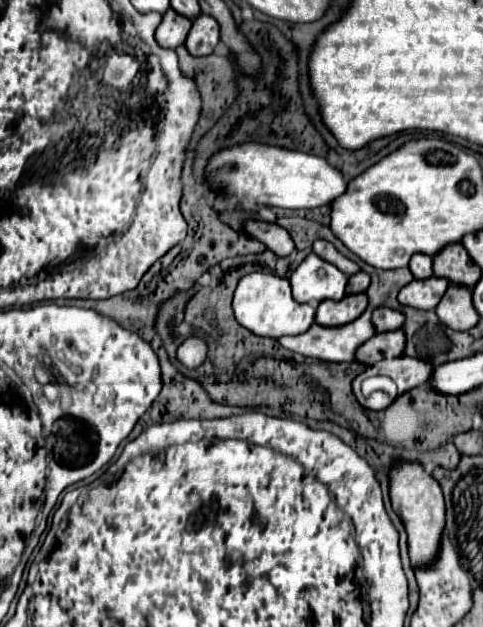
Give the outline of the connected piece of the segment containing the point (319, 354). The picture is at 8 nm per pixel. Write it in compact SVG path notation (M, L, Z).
M365 309L365 313L361 317L357 317L355 321L341 325L341 327L323 327L313 323L309 331L301 333L301 335L289 335L289 337L279 337L279 343L293 351L299 353L303 357L315 357L315 359L323 359L323 361L355 361L355 351L359 349L359 345L363 345L365 341L369 341L375 335L375 325L371 321L373 309Z

